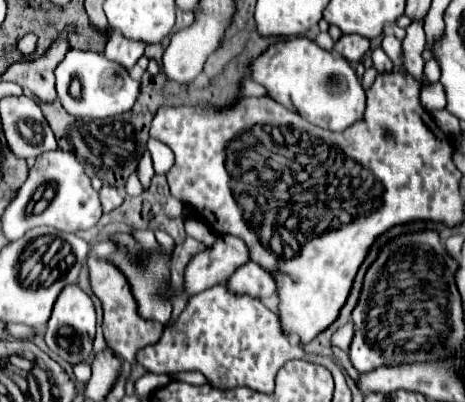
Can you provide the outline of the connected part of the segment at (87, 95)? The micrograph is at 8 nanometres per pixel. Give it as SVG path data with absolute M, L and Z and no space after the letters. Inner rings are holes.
M71 49L67 51L65 59L55 69L57 77L57 97L65 111L81 121L93 121L93 119L107 119L121 113L127 113L139 93L139 81L131 79L127 69L121 65L113 65L113 61L107 61L105 55L93 53L93 51L79 51ZM79 81L79 93L69 93L71 83ZM107 91L107 95L105 95ZM107 97L107 99L105 99Z

